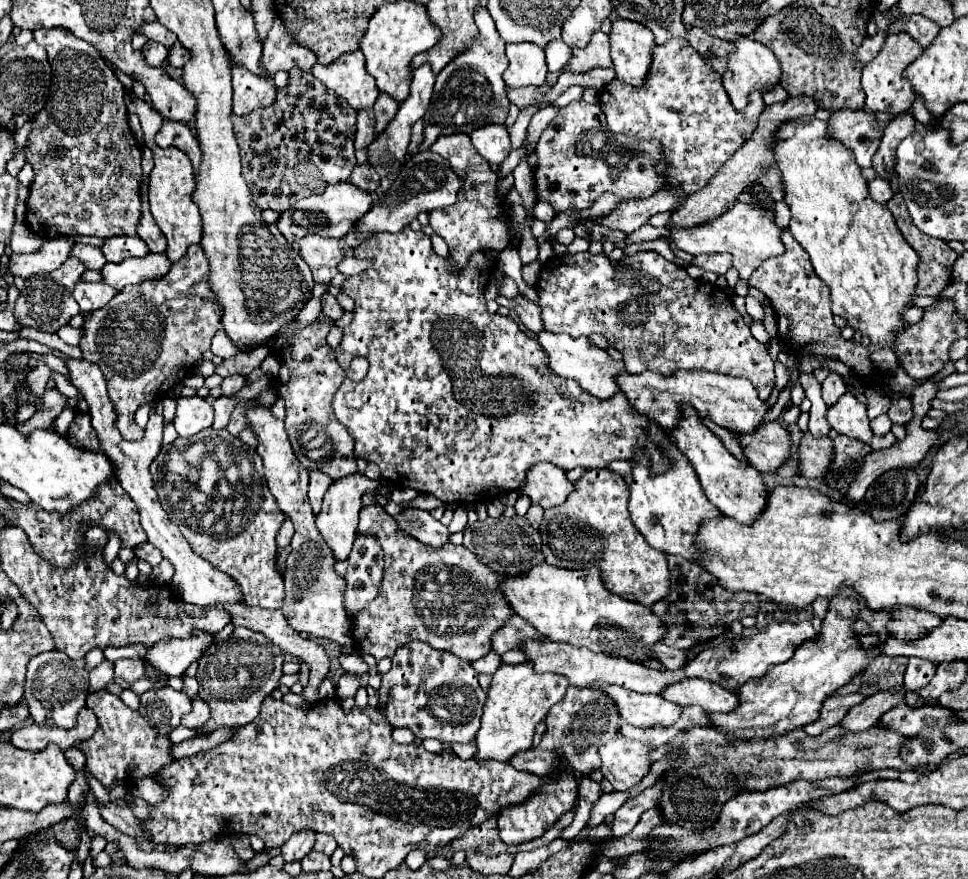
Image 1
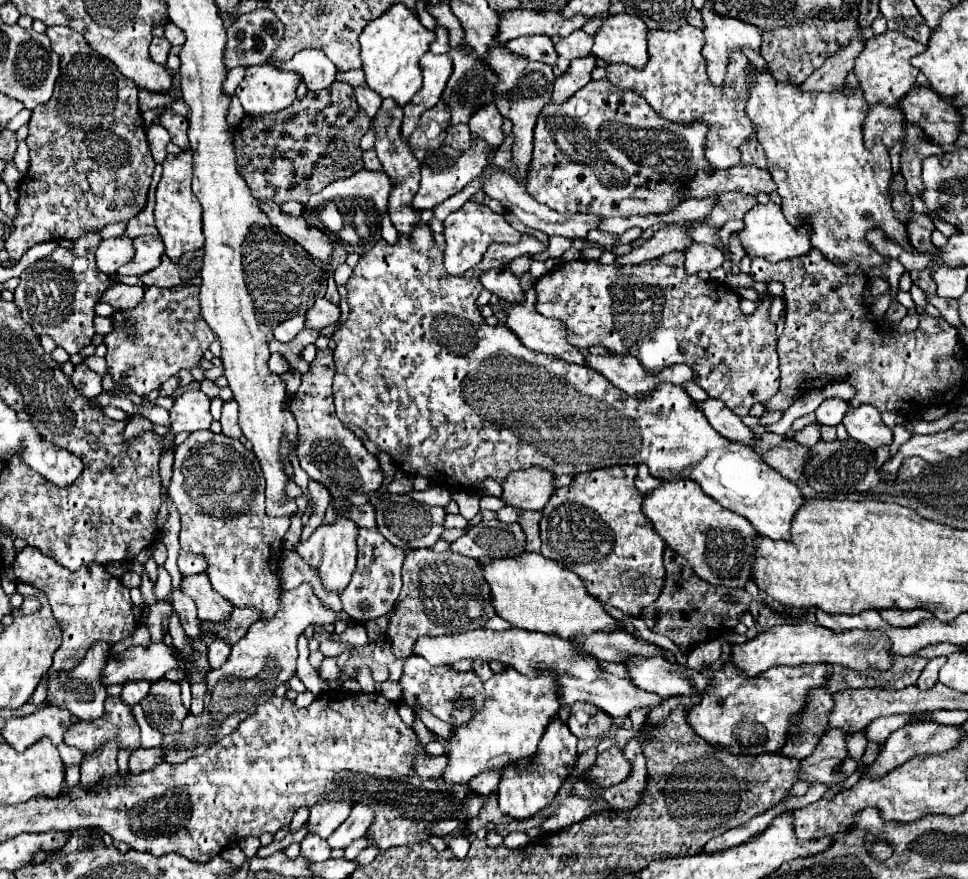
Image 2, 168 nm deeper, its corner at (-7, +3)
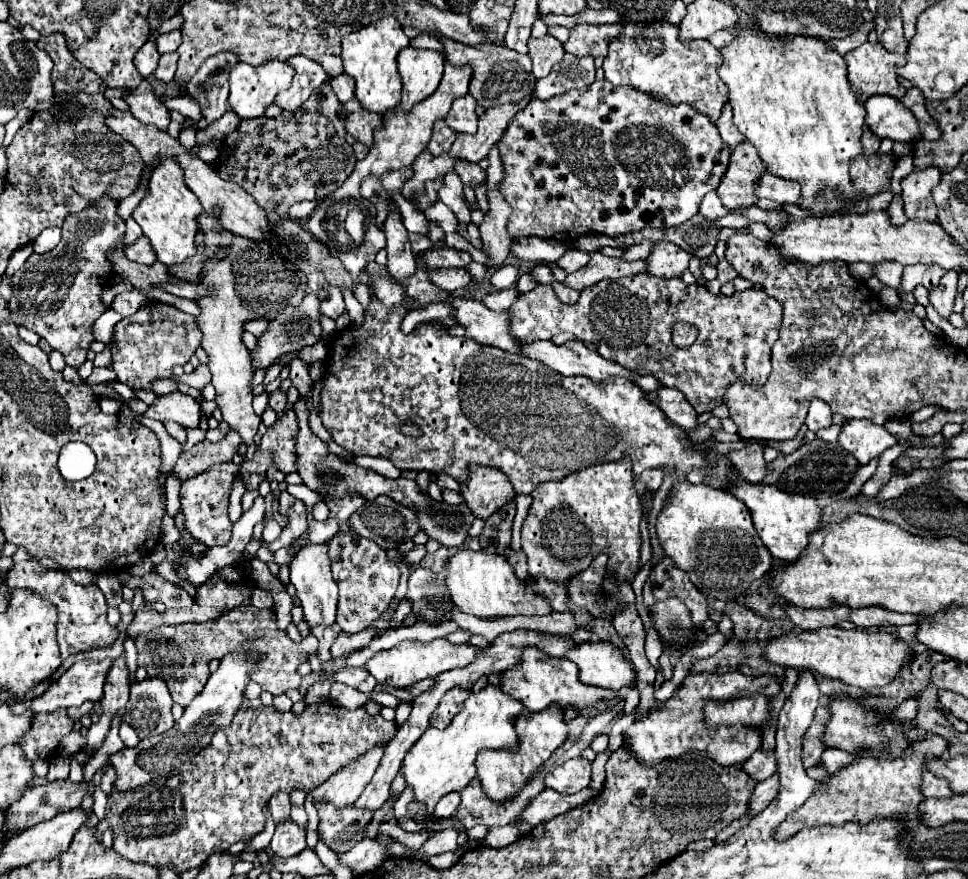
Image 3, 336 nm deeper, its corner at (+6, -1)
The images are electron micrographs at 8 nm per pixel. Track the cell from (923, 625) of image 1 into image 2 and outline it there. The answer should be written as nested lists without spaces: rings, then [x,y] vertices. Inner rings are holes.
[[[886,608],[880,610],[880,616],[892,624],[892,626],[916,626],[920,620],[928,618],[930,614],[926,610],[896,610],[896,608]]]

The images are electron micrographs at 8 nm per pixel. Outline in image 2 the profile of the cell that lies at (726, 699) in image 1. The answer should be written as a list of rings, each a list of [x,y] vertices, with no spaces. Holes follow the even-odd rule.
[[[632,656],[624,664],[628,668],[628,680],[632,680],[632,684],[664,698],[670,698],[676,694],[680,696],[692,694],[694,688],[702,692],[708,686],[708,680],[700,672],[690,670],[682,664],[670,664],[660,656],[654,656],[654,658]]]

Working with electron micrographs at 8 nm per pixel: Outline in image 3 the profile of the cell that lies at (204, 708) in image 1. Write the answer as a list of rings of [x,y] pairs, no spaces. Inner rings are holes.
[[[243,606],[233,608],[231,612],[223,612],[223,616],[215,620],[207,620],[201,624],[179,624],[179,626],[167,626],[159,630],[151,630],[147,636],[139,636],[135,640],[139,648],[139,666],[143,666],[149,676],[161,678],[167,682],[169,692],[173,696],[173,702],[181,706],[189,706],[189,702],[203,690],[209,668],[207,662],[211,658],[223,658],[231,648],[243,646],[247,648],[247,640],[257,640],[255,648],[265,656],[263,666],[259,666],[257,672],[257,684],[261,684],[267,692],[273,696],[285,694],[289,688],[299,688],[301,676],[297,674],[297,668],[309,660],[309,654],[317,654],[319,640],[309,634],[299,644],[293,642],[285,632],[281,632],[275,624],[275,612],[255,606]]]

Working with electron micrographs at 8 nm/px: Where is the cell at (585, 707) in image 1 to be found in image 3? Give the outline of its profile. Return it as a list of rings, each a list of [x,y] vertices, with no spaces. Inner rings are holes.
[[[449,792],[447,796],[443,796],[443,800],[439,800],[433,814],[439,816],[439,818],[449,818],[457,810],[459,804],[461,804],[461,794],[459,792]]]

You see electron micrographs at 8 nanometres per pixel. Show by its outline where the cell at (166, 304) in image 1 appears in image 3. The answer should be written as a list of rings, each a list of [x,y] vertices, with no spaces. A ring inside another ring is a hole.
[[[149,302],[133,316],[123,318],[115,326],[113,336],[115,342],[111,346],[111,364],[107,368],[117,374],[117,382],[139,390],[151,390],[155,380],[171,378],[173,368],[187,364],[201,344],[195,316],[161,302]]]

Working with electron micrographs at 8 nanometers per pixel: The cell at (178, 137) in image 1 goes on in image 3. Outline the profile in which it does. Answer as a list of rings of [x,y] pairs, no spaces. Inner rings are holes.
[[[143,82],[139,88],[133,90],[133,96],[127,98],[127,104],[131,108],[131,114],[139,122],[153,124],[159,130],[167,130],[169,110],[159,102],[159,98],[153,94],[153,88],[147,82]]]

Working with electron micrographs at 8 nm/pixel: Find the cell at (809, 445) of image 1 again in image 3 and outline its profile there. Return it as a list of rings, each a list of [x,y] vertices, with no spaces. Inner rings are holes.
[[[753,444],[745,450],[729,452],[727,458],[739,468],[739,472],[743,472],[743,480],[761,482],[767,476],[767,462],[763,458],[763,450],[765,448],[761,444]]]

